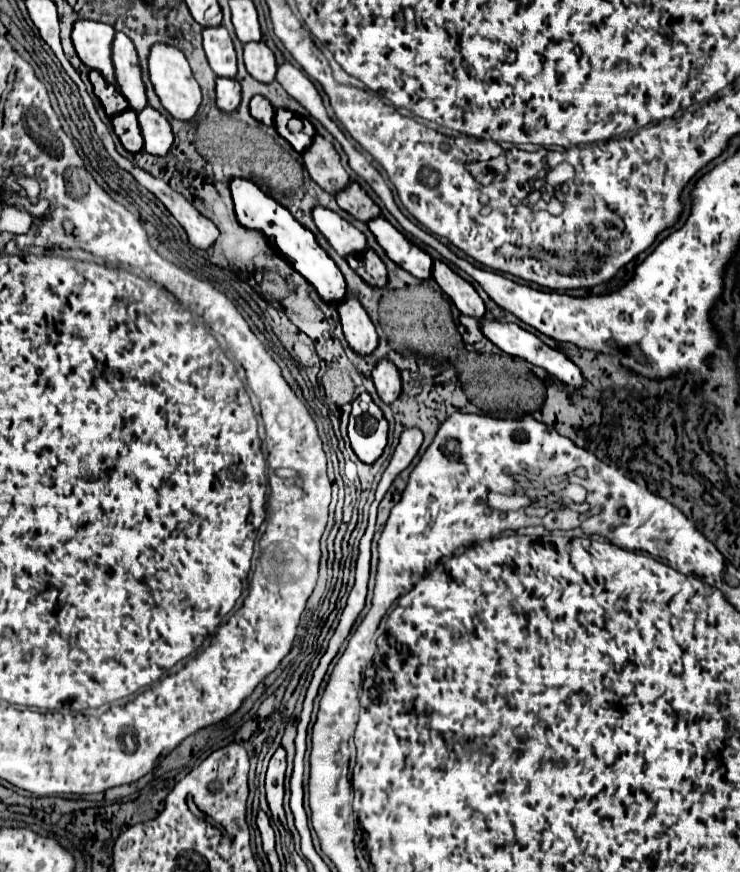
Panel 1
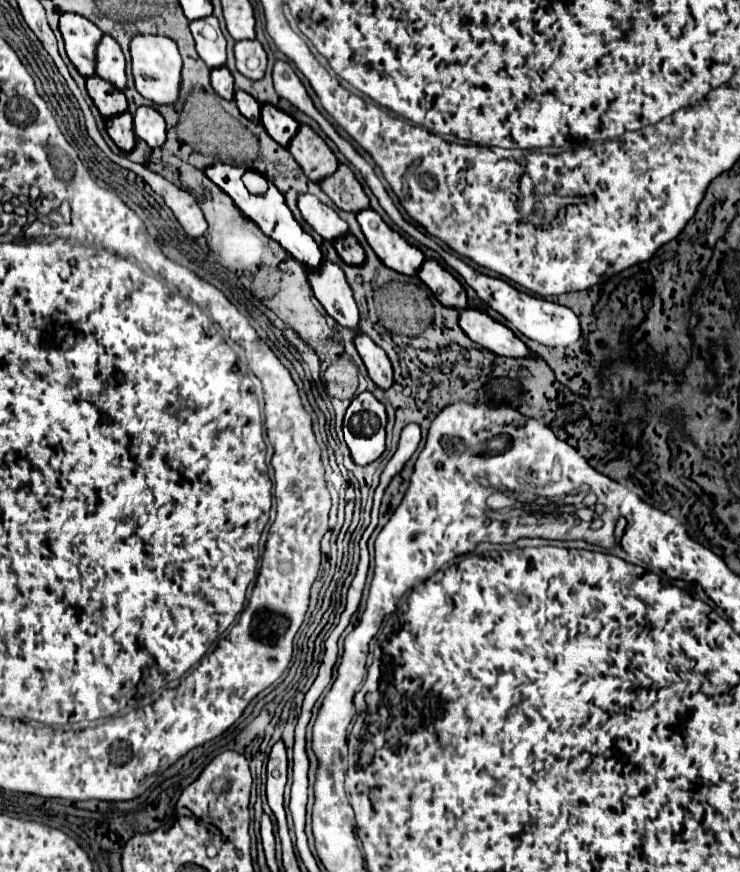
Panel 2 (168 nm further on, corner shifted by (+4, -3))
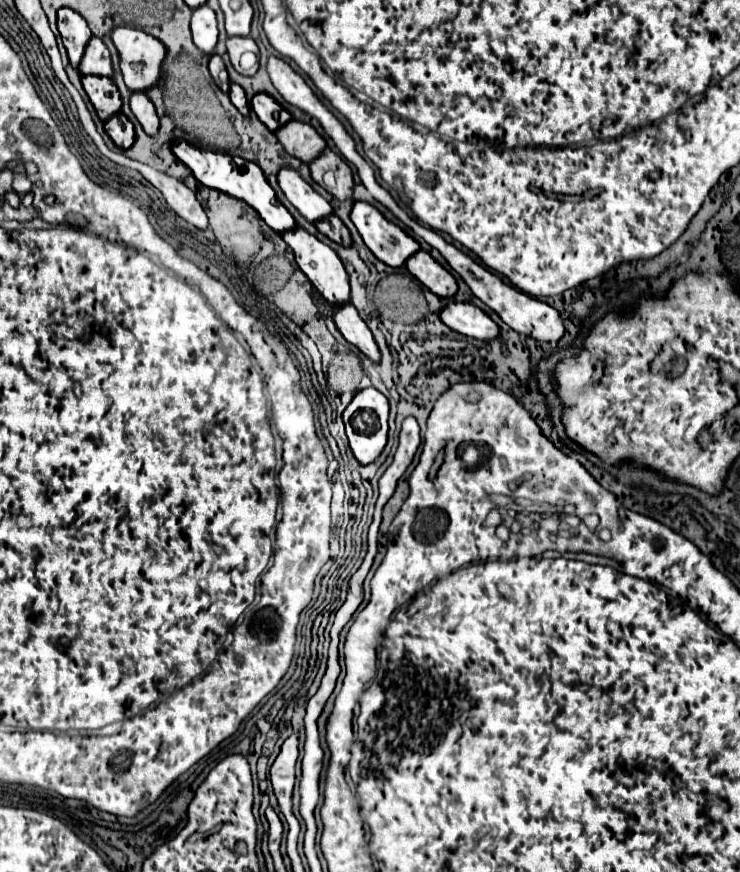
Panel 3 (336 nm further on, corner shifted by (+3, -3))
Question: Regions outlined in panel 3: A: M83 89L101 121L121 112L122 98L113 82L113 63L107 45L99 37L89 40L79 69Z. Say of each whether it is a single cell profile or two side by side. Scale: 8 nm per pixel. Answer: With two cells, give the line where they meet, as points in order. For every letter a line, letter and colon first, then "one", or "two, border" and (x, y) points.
A: two, border (81, 76), (83, 74), (98, 74), (111, 78)

